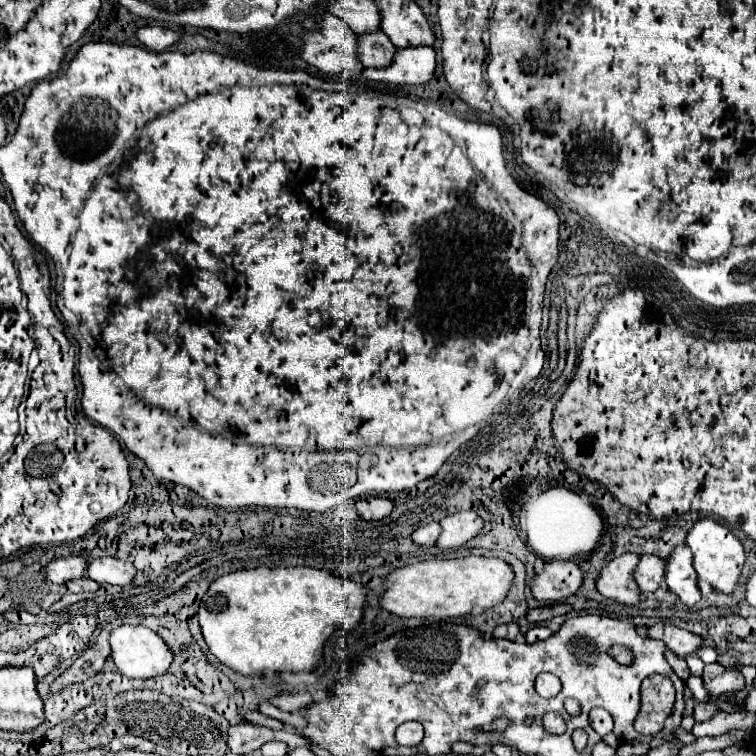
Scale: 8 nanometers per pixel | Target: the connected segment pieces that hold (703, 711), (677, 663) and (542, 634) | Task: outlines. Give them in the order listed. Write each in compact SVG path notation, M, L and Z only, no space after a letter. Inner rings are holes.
M696 704L694 706L694 718L696 718L696 722L708 720L710 714L714 714L714 712L718 712L718 706L714 706L714 704Z
M670 652L670 656L668 656L666 660L668 660L668 664L672 666L672 670L674 670L677 675L690 675L686 662L684 662L680 656L676 656L674 652Z
M532 626L526 632L526 642L538 642L538 640L546 640L550 636L550 628L548 626Z

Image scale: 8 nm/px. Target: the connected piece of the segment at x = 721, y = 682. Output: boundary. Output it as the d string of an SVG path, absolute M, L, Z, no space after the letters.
M716 662L704 666L702 682L704 682L704 690L714 698L718 698L720 694L726 694L726 692L744 690L744 686L746 686L740 670L728 670L724 666L720 668Z

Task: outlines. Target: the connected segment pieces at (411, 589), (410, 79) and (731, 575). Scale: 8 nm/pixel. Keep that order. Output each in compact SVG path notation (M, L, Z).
M466 556L456 560L418 562L396 568L384 578L380 608L402 618L460 618L468 616L472 608L486 610L500 604L510 592L512 580L512 568L498 558Z
M430 46L400 48L386 68L364 68L362 76L392 84L426 84L434 76L434 50Z
M700 518L688 530L686 546L692 550L692 556L694 556L692 564L700 580L712 584L716 590L722 590L724 594L734 592L734 588L738 586L738 574L744 564L744 548L740 540L730 530L726 530L726 526L722 526L712 518Z

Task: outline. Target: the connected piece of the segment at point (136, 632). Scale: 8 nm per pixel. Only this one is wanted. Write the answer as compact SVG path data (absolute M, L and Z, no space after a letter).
M132 624L116 626L110 632L108 642L110 642L110 658L114 660L116 668L128 678L162 676L162 672L166 672L170 668L172 658L174 658L174 654L168 650L168 646L162 642L162 638L146 626L132 626Z

